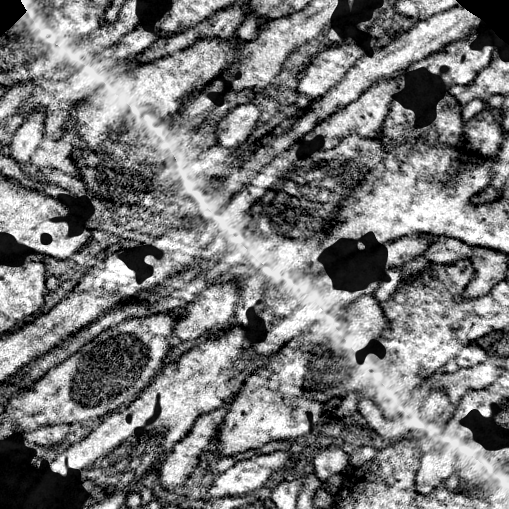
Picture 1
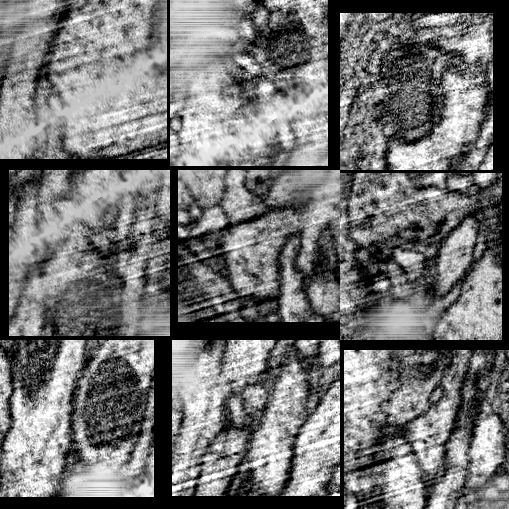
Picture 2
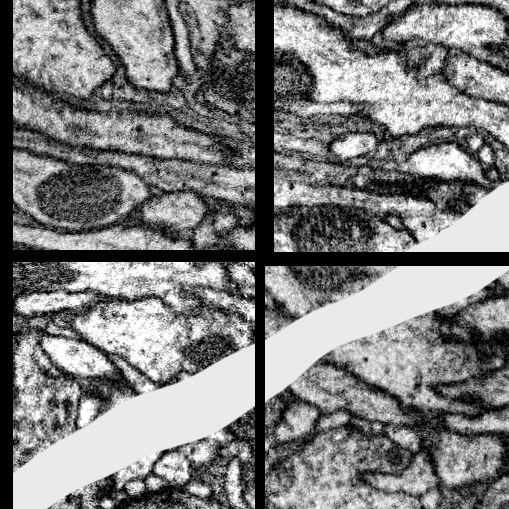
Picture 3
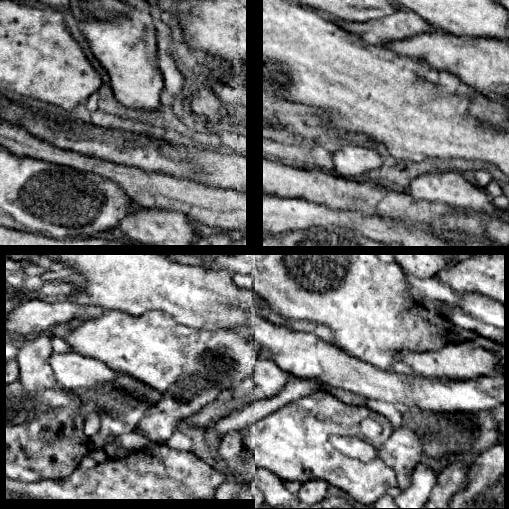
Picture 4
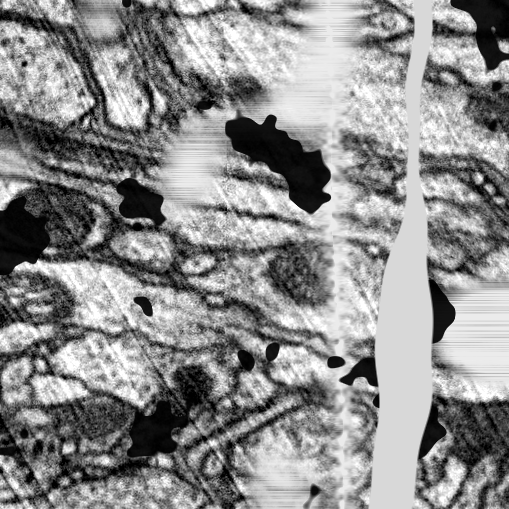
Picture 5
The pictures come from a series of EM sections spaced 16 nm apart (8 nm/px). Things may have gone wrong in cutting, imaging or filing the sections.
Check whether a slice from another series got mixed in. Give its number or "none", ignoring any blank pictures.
none

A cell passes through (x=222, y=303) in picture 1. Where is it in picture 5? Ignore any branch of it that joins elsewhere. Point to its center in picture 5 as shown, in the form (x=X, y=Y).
(x=147, y=248)

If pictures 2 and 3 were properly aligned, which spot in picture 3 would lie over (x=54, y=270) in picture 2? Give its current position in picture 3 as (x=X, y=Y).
(x=279, y=288)

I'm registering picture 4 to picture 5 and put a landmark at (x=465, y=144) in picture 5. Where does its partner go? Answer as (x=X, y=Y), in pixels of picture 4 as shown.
(x=470, y=145)

